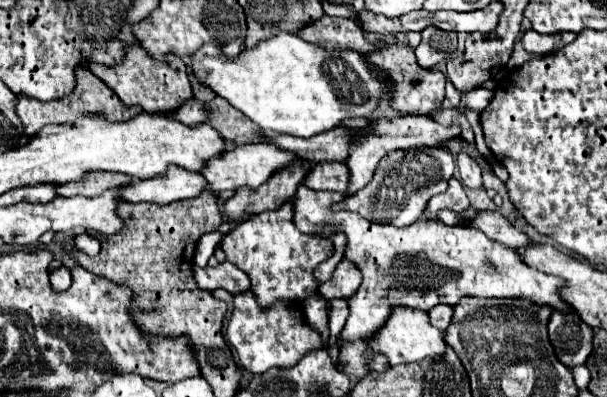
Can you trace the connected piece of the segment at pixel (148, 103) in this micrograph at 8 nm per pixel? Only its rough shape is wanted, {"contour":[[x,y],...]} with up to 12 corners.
{"contour":[[132,46],[116,66],[88,62],[126,106],[172,114],[194,98],[186,64]]}

